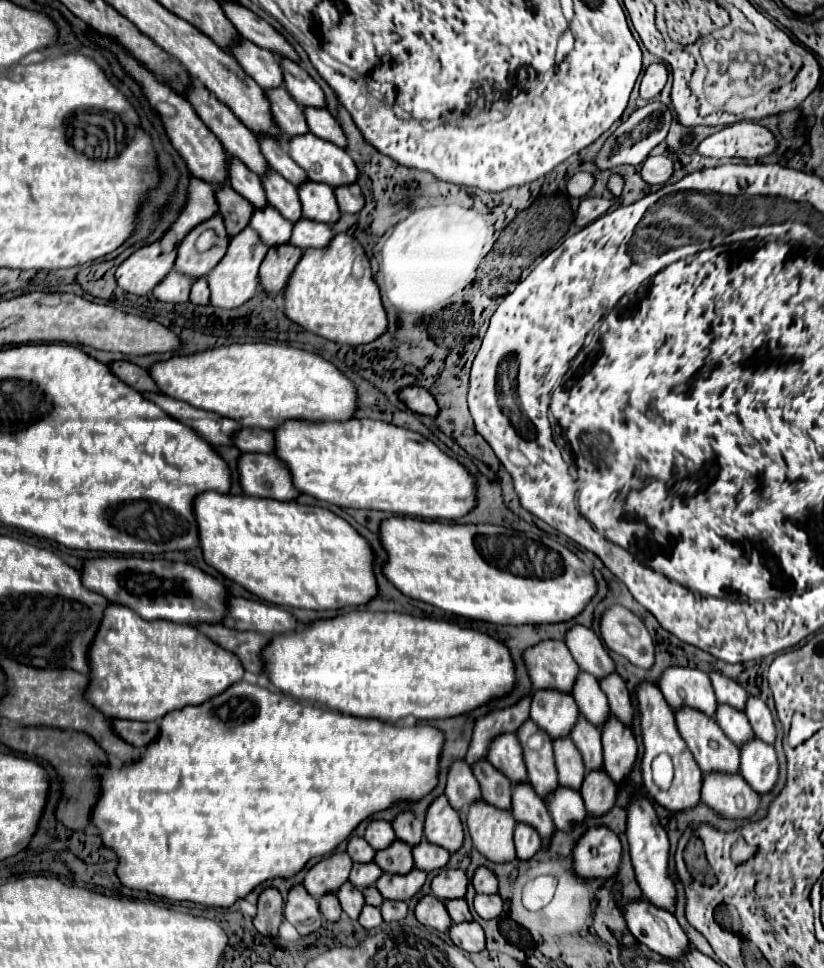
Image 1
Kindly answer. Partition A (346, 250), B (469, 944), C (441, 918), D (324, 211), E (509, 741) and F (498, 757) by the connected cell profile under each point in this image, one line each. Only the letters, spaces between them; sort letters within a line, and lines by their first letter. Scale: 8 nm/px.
A
B
C
D
E F

